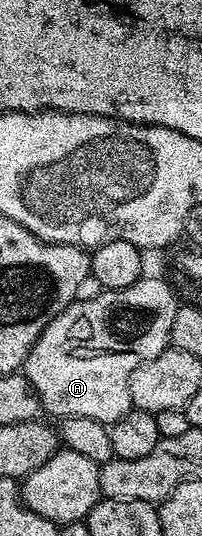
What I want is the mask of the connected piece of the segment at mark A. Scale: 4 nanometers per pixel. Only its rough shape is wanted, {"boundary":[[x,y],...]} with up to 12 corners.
{"boundary":[[150,274],[75,300],[26,355],[43,413],[109,426],[170,348]]}

